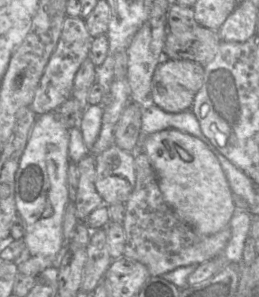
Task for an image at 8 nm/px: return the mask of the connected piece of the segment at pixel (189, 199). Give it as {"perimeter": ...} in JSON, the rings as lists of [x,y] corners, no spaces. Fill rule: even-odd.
{"perimeter":[[[165,129],[145,137],[140,151],[147,155],[166,203],[196,233],[212,235],[229,225],[235,211],[232,192],[218,159],[202,141],[176,129]]]}

